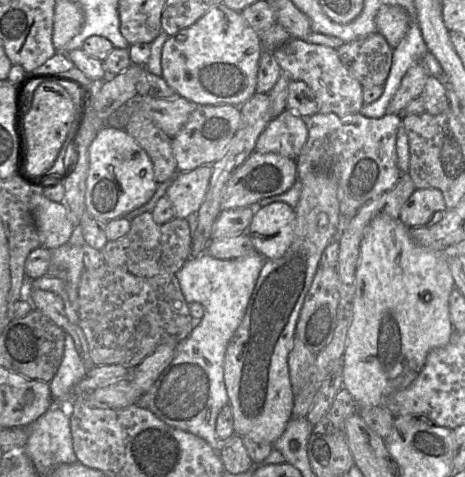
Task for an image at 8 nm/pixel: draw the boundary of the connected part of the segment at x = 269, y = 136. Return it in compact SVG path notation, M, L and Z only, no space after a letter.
M285 109L267 124L257 139L255 151L275 153L296 160L306 140L305 119Z

